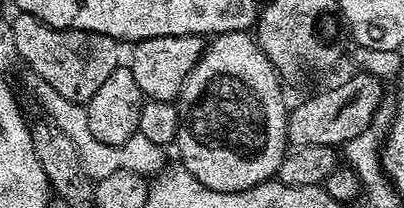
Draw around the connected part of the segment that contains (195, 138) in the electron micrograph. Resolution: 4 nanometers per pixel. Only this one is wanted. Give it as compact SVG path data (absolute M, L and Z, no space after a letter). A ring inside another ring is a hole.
M234 30L228 34L214 35L206 43L203 57L184 80L177 99L178 161L183 169L188 170L198 182L205 184L205 188L213 188L213 192L241 192L260 186L262 182L272 181L278 175L279 165L289 149L289 106L283 103L282 88L275 66L250 33Z

